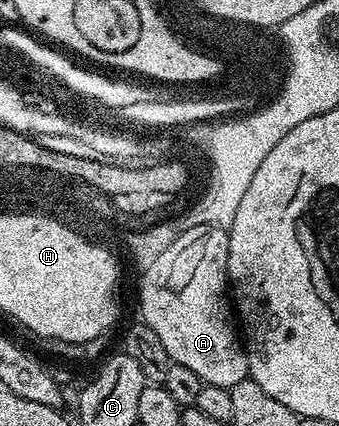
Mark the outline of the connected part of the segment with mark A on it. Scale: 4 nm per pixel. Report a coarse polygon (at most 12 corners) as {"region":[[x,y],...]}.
{"region":[[189,227],[137,304],[171,362],[230,389],[250,364],[230,234]]}

